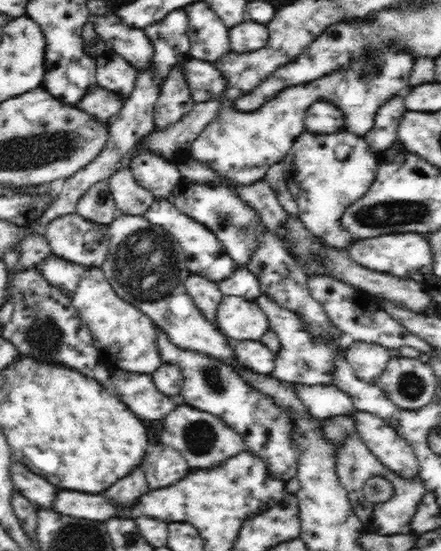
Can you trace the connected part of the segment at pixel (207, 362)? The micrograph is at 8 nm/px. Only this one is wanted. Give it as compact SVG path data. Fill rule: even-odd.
M162 328L158 329L158 344L162 364L177 365L181 369L183 382L179 395L184 397L184 404L215 414L243 434L247 450L266 461L267 468L276 477L285 482L295 477L301 457L291 438L293 419L287 411L276 406L266 393L250 387L234 367L203 353L184 350L169 343Z

